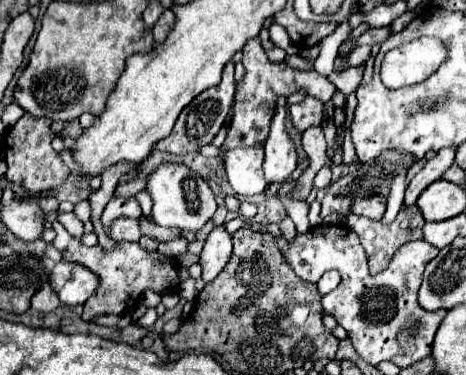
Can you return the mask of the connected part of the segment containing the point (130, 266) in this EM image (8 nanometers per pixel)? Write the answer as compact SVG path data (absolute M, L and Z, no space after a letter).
M55 221L53 229L57 231L53 247L63 255L63 259L79 263L99 277L99 287L95 289L95 295L91 295L91 299L87 299L87 303L83 305L83 315L81 315L83 321L91 321L93 317L99 317L99 315L121 315L125 313L125 309L133 305L133 301L141 299L141 293L145 293L147 289L165 293L165 291L177 291L179 287L179 279L177 279L179 263L173 257L161 255L157 251L149 253L135 241L133 243L117 241L111 251L103 249L101 245L85 247L81 239L75 239L73 235L69 235L61 223Z

